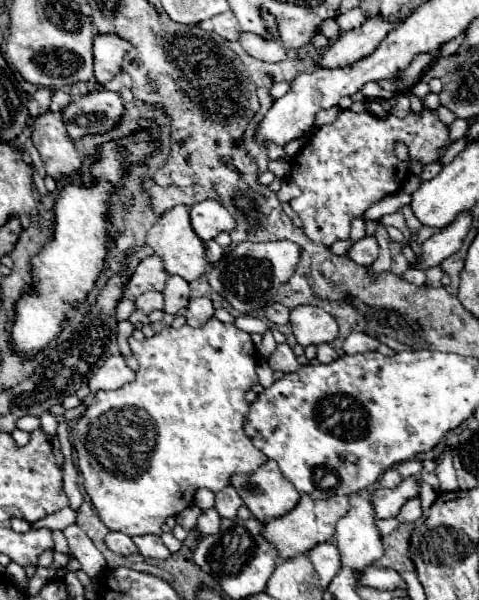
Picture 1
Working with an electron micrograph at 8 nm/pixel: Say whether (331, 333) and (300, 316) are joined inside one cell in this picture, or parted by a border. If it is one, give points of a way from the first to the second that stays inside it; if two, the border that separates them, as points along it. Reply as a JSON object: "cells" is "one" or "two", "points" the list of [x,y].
{"cells":"one","points":[[314,332]]}

